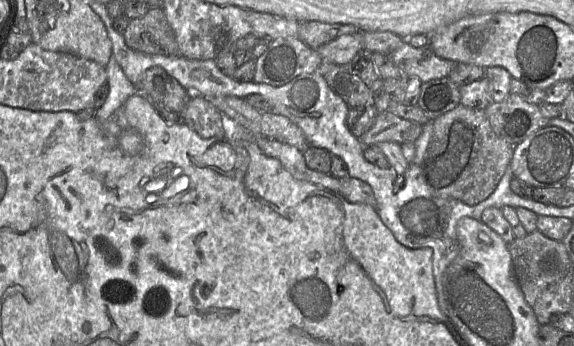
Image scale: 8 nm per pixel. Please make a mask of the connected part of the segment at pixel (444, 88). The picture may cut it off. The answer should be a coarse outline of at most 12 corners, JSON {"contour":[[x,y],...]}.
{"contour":[[448,77],[422,83],[418,106],[433,121],[460,104]]}

